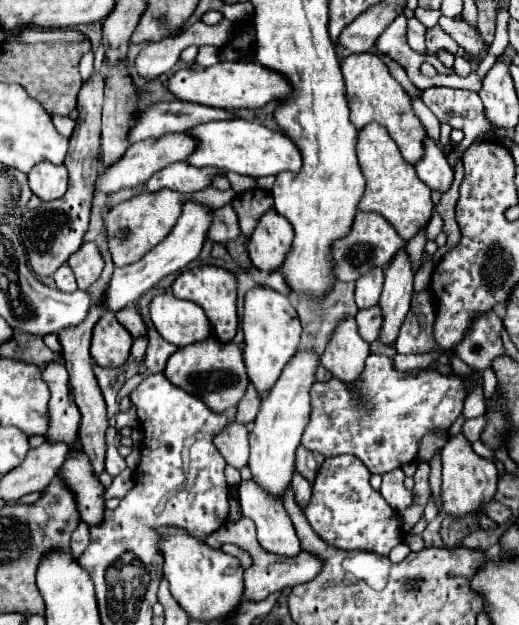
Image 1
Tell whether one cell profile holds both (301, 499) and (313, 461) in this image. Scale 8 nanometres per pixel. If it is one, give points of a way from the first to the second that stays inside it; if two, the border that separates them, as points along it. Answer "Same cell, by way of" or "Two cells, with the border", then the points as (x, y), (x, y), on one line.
Two cells, with the border (296, 470), (302, 475), (302, 478), (305, 478), (307, 481), (309, 481), (311, 485)

